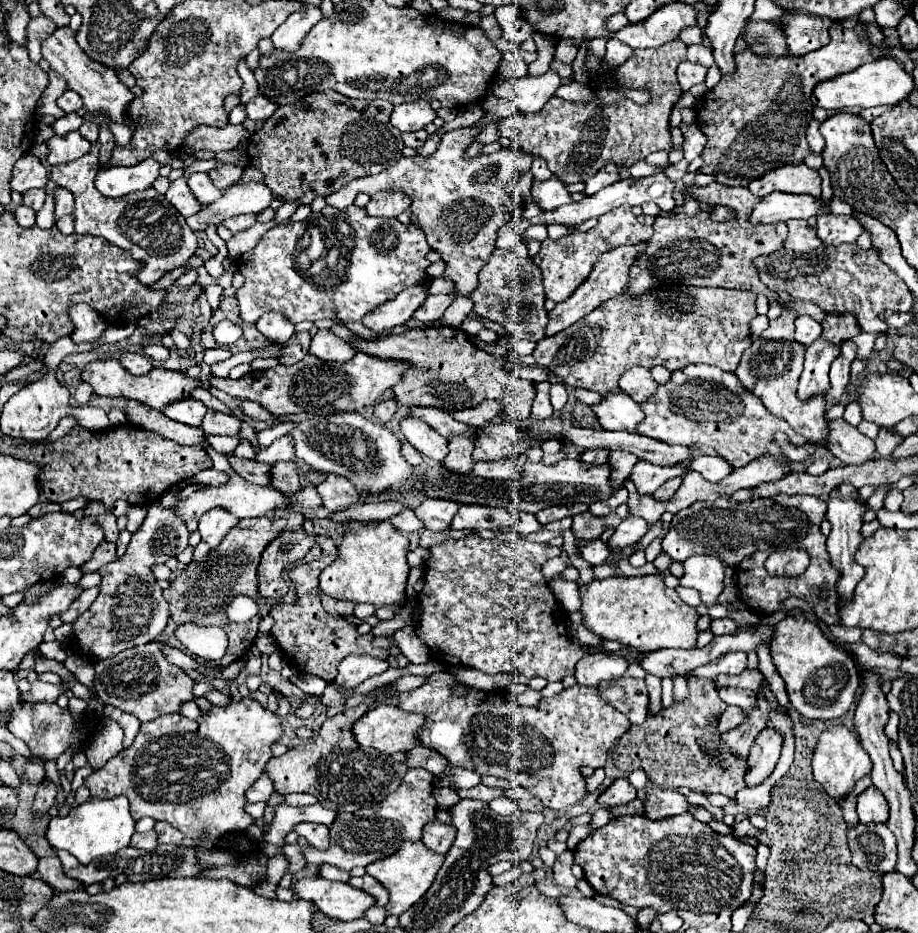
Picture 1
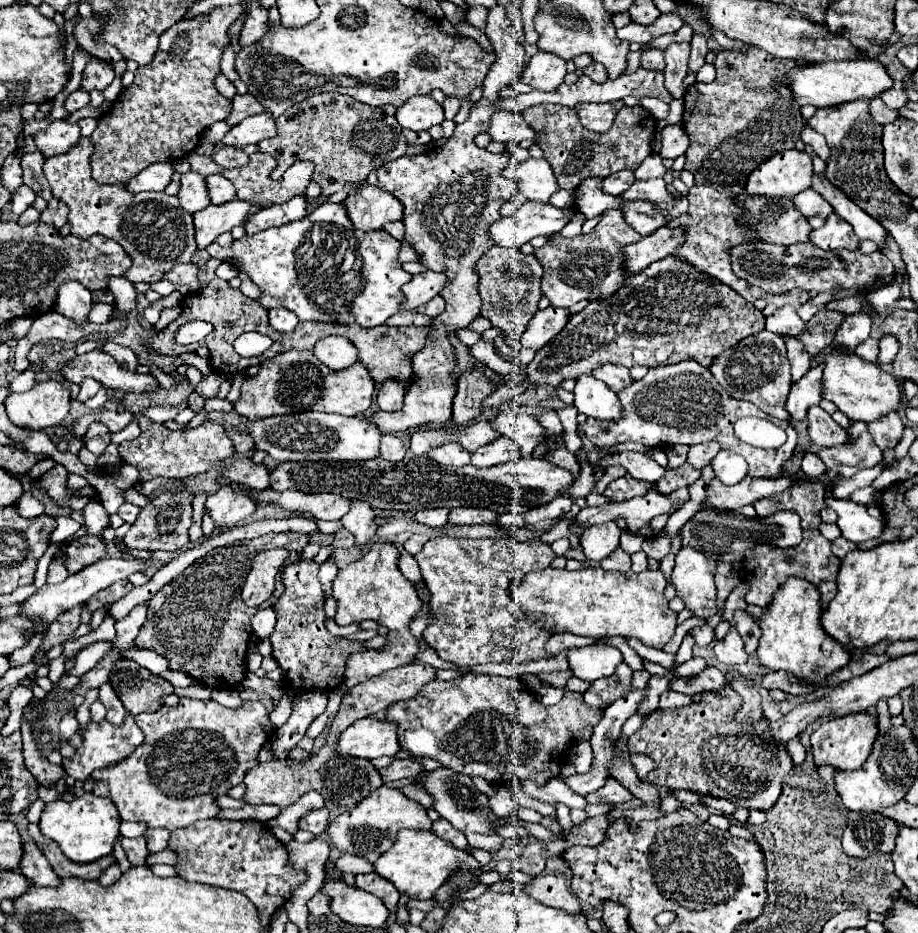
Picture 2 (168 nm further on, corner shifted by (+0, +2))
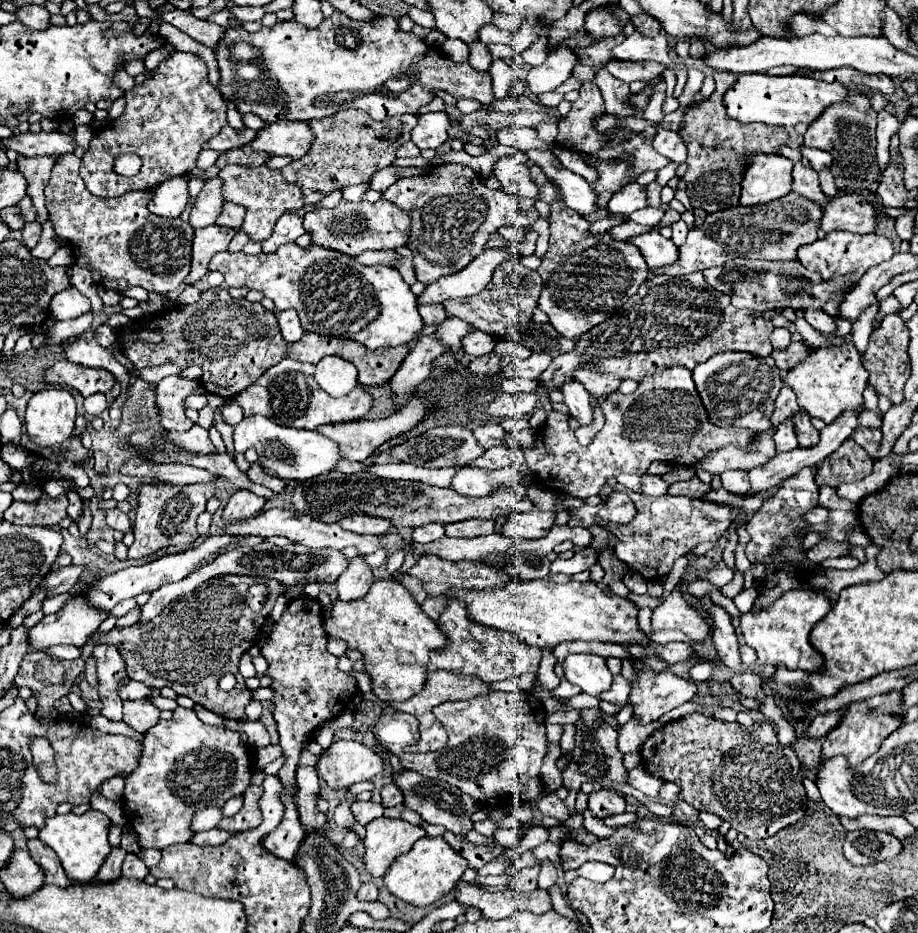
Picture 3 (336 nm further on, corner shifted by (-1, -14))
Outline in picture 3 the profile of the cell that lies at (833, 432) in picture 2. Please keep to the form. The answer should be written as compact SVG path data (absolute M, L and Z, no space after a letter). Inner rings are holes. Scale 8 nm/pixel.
M799 410L791 416L793 424L795 424L795 434L797 434L797 440L799 440L799 446L815 446L819 442L819 432L813 428L811 424L811 418L807 416L807 412Z

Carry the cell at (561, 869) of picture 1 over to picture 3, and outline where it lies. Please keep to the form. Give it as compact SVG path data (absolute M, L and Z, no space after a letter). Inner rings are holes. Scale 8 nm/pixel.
M541 860L539 866L541 866L541 872L539 872L539 878L537 878L537 886L539 886L541 890L547 890L549 886L555 884L555 880L557 880L557 870L555 870L555 866L553 866L549 860Z

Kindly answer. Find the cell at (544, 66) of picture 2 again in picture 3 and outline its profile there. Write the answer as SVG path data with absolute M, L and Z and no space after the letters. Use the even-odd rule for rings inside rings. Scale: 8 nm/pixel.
M563 46L563 48L551 50L547 60L541 66L533 68L527 76L527 84L531 92L535 94L553 92L557 86L561 86L569 78L575 64L577 64L577 56L573 48Z

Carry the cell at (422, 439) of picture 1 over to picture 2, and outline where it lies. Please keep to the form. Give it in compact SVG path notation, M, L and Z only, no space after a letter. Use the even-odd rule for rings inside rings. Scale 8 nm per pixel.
M442 444L428 452L428 458L442 466L466 466L470 464L470 452L466 452L460 444Z

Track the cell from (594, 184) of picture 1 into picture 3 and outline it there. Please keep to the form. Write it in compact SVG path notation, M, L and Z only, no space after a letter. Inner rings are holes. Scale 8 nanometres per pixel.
M631 182L631 184L623 186L619 192L613 194L607 210L615 212L615 214L629 216L631 212L641 210L645 206L647 206L647 188L637 184L637 182Z

